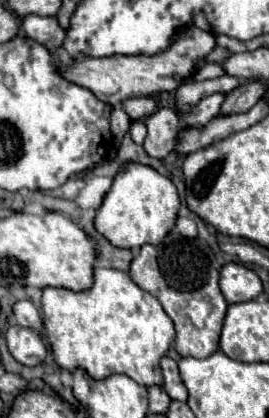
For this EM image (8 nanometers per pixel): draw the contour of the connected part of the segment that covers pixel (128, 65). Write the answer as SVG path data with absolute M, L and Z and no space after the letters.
M193 26L187 32L175 36L169 50L155 56L107 56L107 58L77 58L73 68L63 68L63 76L83 88L89 88L99 100L107 104L121 104L123 100L137 96L153 96L161 92L177 90L187 78L191 78L207 62L209 52L215 48L215 34L203 32Z

